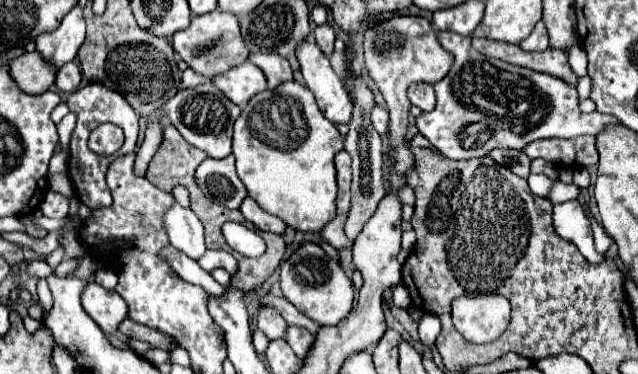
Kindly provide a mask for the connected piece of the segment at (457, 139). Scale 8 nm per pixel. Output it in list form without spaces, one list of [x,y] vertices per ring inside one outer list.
[[[438,32],[438,42],[454,54],[454,66],[448,72],[446,78],[434,84],[436,90],[436,108],[432,112],[424,112],[416,118],[416,126],[420,134],[424,134],[430,144],[442,152],[448,158],[460,160],[460,158],[476,158],[486,156],[494,148],[518,148],[522,150],[526,144],[540,140],[540,138],[576,138],[582,134],[600,134],[600,130],[606,130],[608,126],[618,124],[616,118],[610,114],[582,114],[578,108],[578,92],[576,88],[568,86],[560,78],[554,78],[550,74],[534,72],[528,68],[520,68],[496,58],[488,58],[472,48],[470,38],[452,34],[452,32]]]

